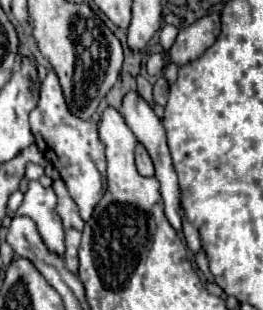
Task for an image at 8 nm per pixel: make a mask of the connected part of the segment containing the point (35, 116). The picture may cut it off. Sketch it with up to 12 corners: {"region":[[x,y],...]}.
{"region":[[54,71],[30,113],[38,149],[88,221],[104,195],[94,119],[70,111]]}

